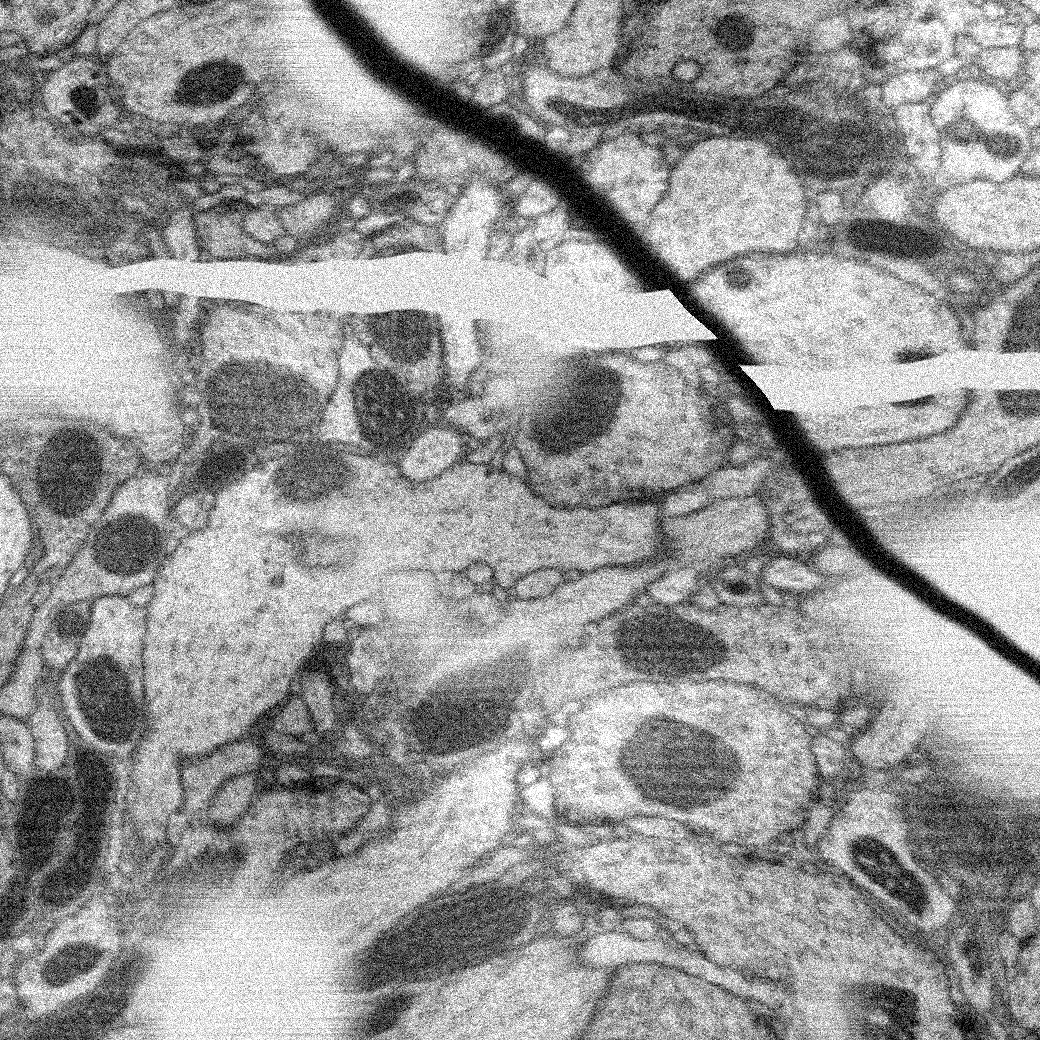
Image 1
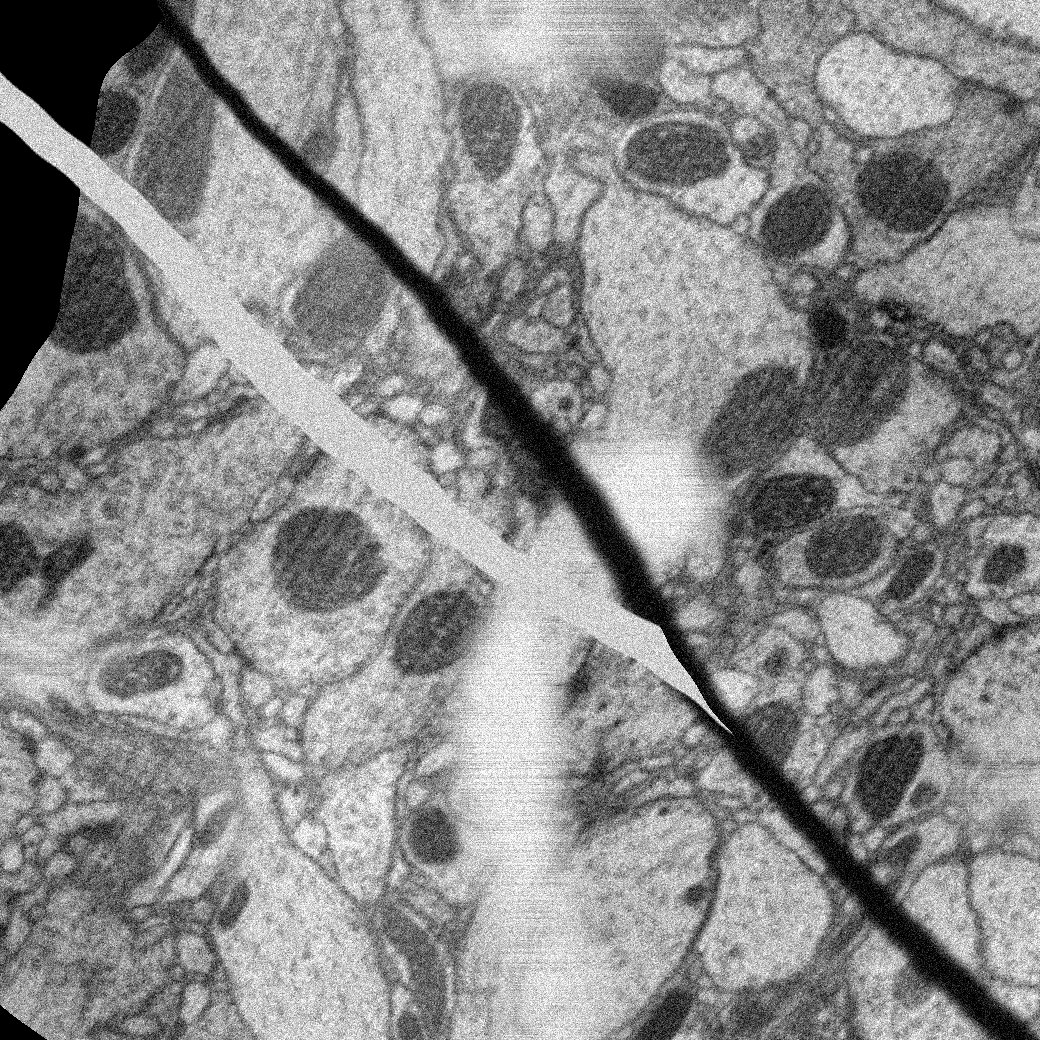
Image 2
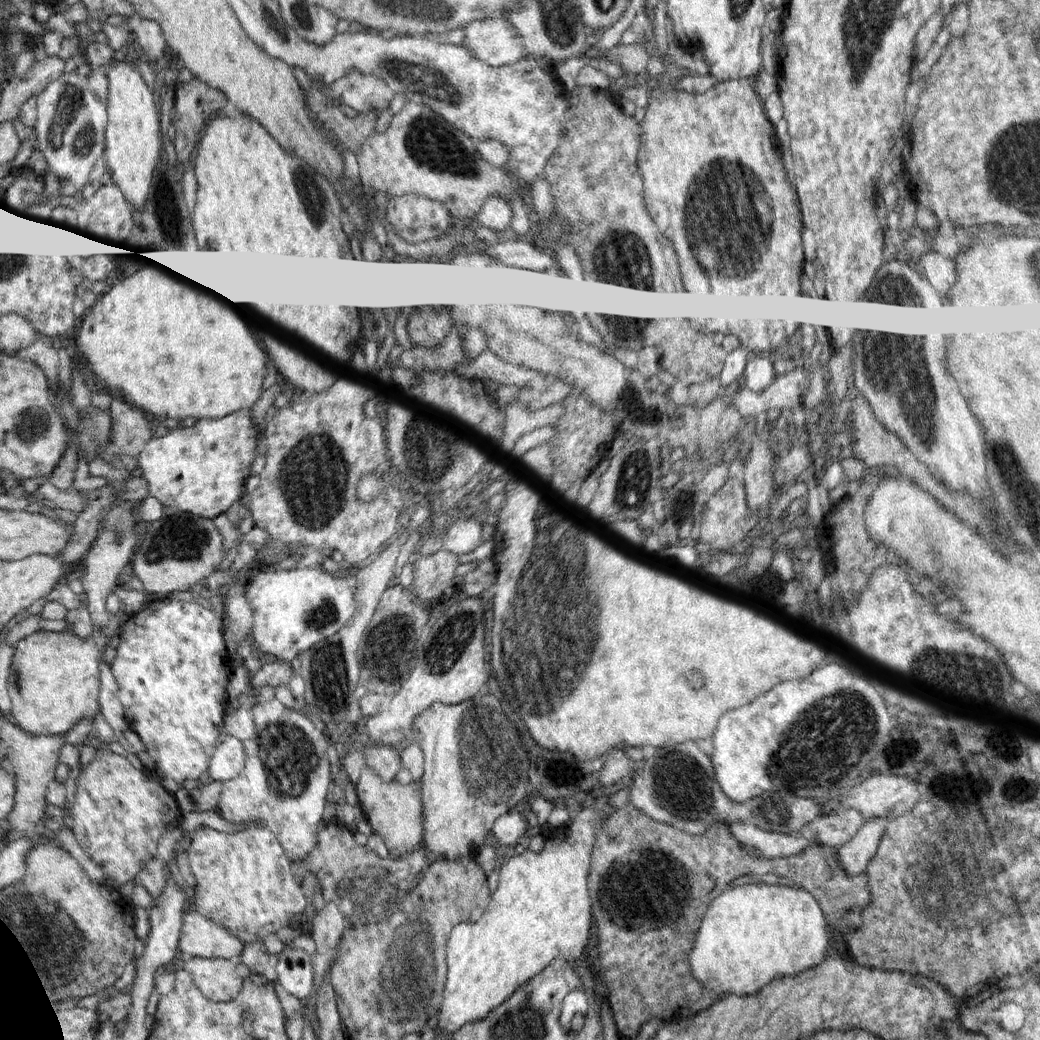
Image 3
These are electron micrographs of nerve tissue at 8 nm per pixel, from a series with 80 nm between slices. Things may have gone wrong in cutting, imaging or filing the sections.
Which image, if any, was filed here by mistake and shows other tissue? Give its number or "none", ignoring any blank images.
none

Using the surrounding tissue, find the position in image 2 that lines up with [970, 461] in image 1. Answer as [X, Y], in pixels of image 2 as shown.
[464, 1023]

